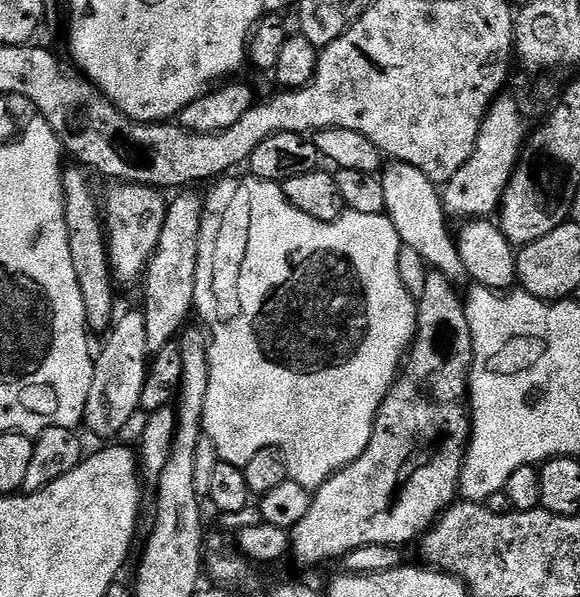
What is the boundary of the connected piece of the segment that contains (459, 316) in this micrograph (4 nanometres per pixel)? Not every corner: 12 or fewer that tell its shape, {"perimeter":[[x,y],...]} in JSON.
{"perimeter":[[429,270],[372,440],[290,531],[308,567],[458,499],[472,334]]}

